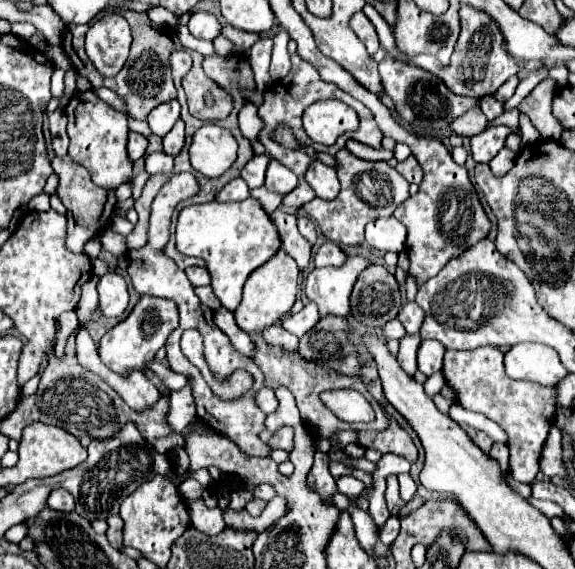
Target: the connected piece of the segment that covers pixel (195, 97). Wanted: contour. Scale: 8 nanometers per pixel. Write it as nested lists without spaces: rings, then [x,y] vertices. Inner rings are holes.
[[[189,52],[193,58],[193,68],[189,70],[189,74],[183,78],[183,90],[187,94],[187,104],[189,104],[189,112],[191,116],[203,120],[203,122],[213,122],[215,120],[215,104],[229,104],[229,106],[217,106],[217,120],[227,118],[227,114],[231,112],[231,104],[233,100],[230,94],[224,90],[219,90],[203,72],[201,62],[203,56],[199,52]],[[211,94],[213,96],[213,104],[207,106],[205,104],[205,96]]]

